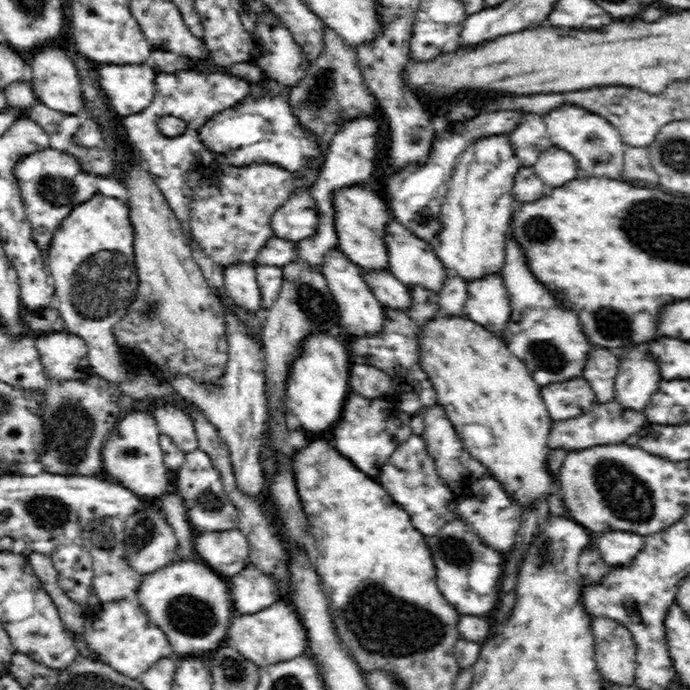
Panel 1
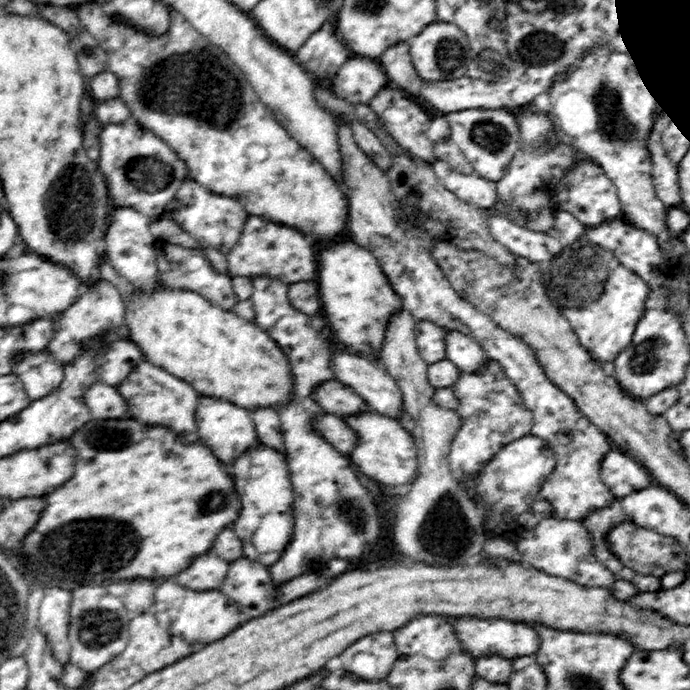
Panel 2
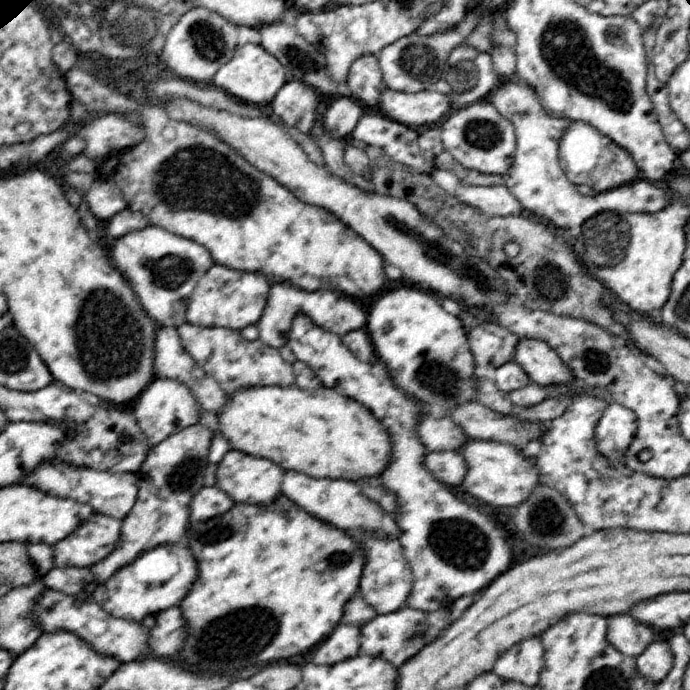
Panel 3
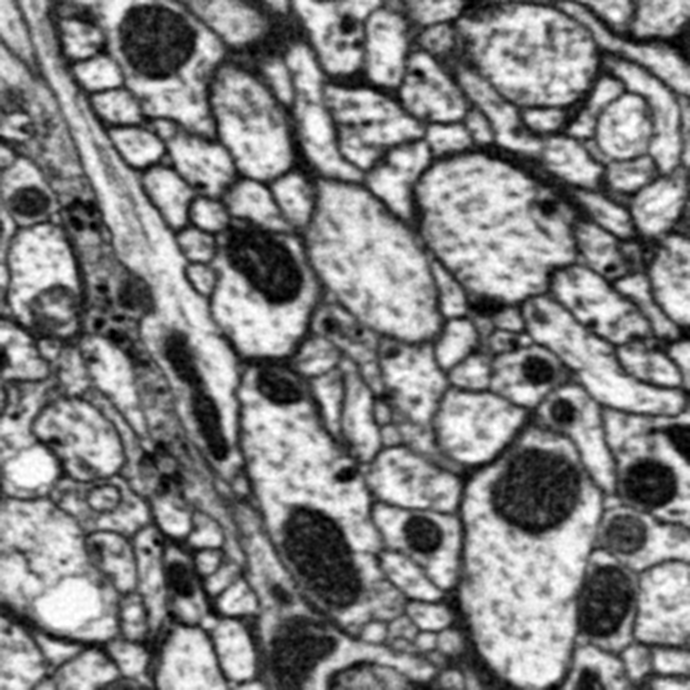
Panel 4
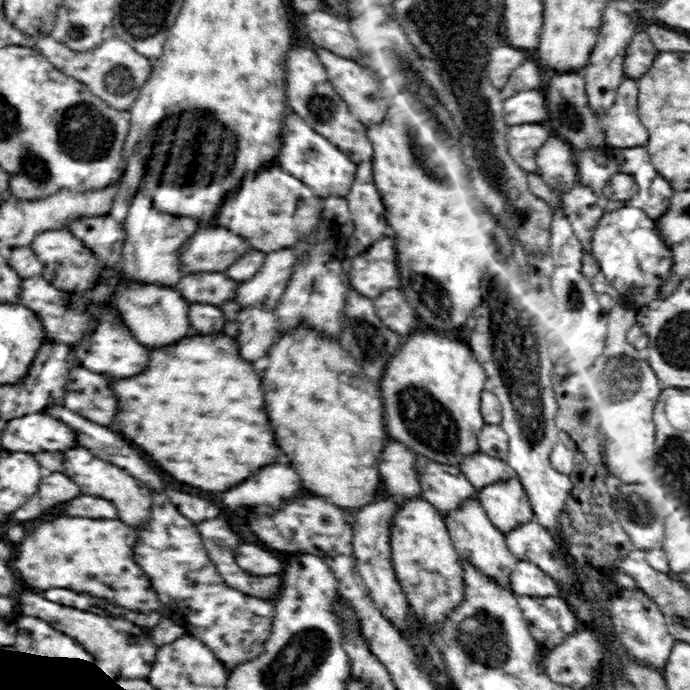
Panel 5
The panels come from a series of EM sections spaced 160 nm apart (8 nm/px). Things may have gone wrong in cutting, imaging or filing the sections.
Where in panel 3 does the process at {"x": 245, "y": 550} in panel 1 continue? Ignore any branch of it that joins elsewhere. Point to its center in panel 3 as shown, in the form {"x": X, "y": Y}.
{"x": 340, "y": 120}

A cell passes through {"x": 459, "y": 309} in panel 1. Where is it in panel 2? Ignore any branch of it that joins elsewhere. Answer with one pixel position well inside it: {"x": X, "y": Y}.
{"x": 267, "y": 426}

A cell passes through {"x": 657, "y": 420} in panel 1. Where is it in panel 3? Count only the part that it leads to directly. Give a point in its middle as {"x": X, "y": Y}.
{"x": 96, "y": 537}

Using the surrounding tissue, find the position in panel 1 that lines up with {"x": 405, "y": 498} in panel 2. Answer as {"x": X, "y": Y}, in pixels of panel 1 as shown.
{"x": 342, "y": 153}

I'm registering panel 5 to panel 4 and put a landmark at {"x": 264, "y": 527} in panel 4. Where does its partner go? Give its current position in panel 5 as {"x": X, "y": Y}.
{"x": 457, "y": 140}

